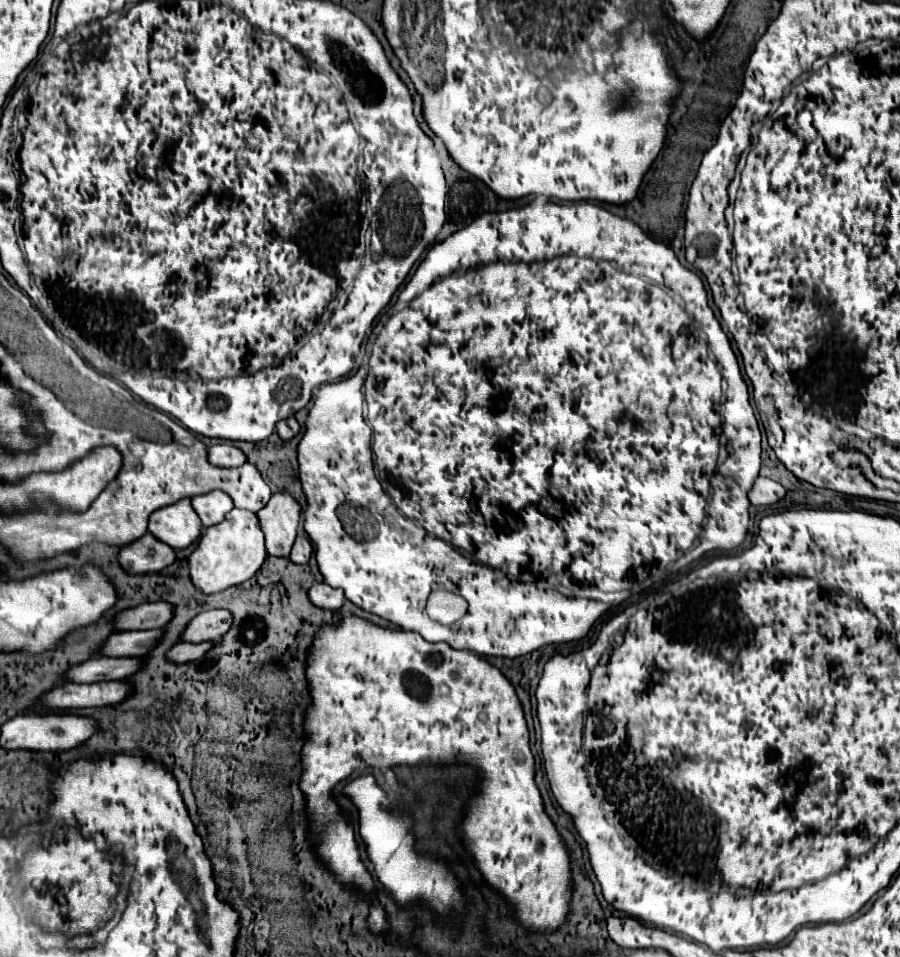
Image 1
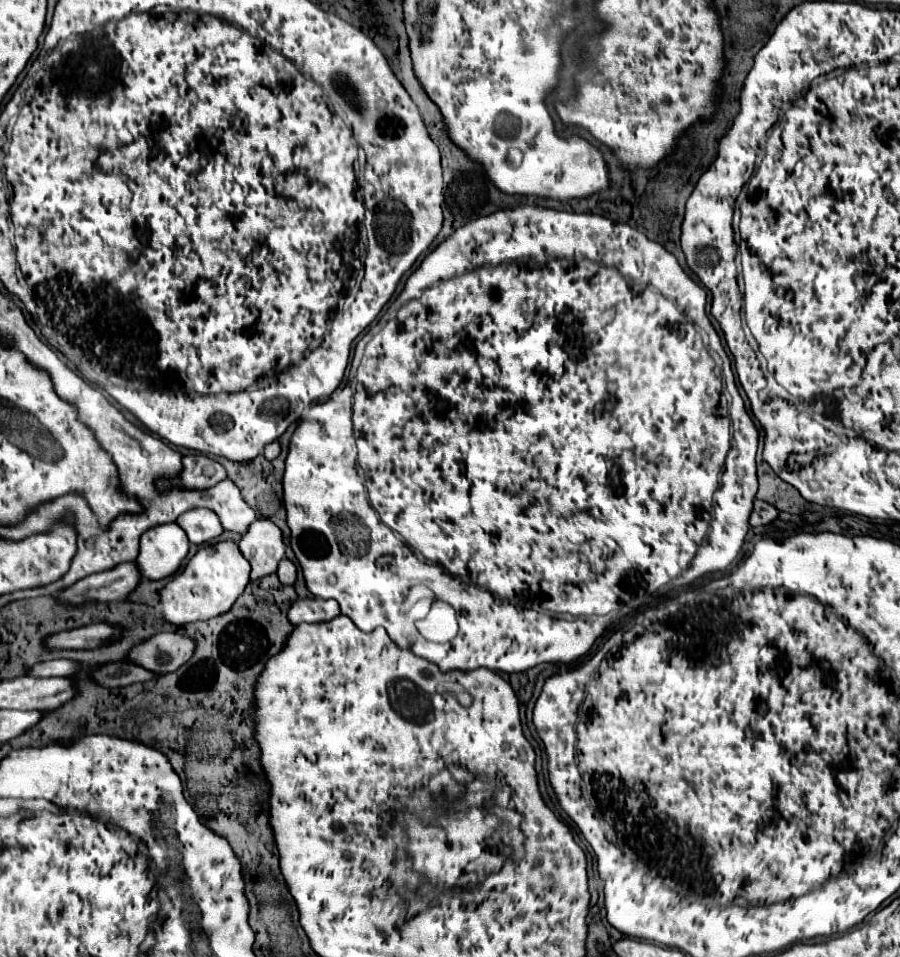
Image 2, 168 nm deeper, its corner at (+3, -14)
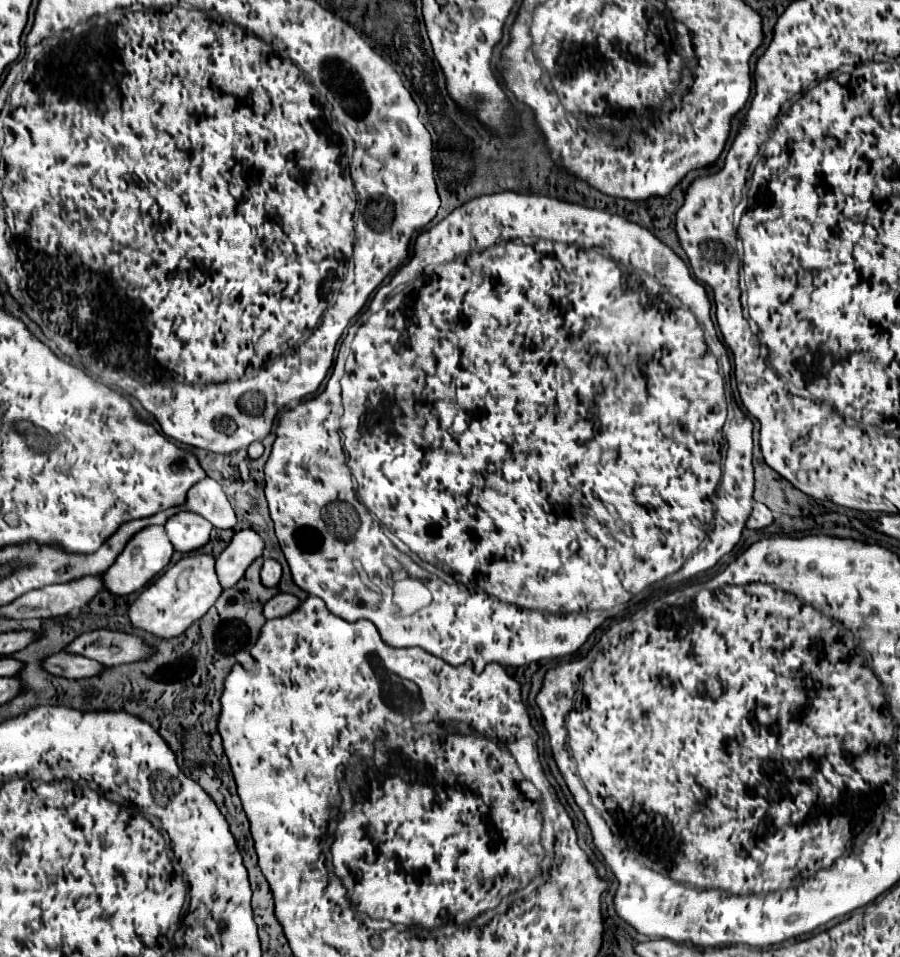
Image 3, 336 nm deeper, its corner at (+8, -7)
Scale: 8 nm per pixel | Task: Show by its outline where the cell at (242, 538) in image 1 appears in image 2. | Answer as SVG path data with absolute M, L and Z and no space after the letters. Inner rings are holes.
M223 541L223 543L213 543L207 547L201 547L189 559L185 569L163 587L163 591L161 591L161 615L167 623L171 623L175 627L183 627L183 625L195 623L195 621L209 621L221 613L227 613L229 607L237 601L237 597L243 593L247 583L249 583L249 565L247 565L247 559L243 559L243 555L239 555L237 543Z

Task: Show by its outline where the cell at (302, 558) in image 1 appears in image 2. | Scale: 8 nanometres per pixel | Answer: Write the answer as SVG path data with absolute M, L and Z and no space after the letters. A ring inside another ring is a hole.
M283 559L283 561L279 561L277 577L279 577L279 581L283 585L293 585L295 583L295 577L297 577L297 567L289 559Z

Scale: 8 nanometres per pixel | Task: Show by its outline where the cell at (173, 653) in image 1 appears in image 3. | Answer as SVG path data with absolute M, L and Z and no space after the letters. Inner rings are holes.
M58 652L48 656L48 660L44 660L44 666L48 668L48 672L56 676L76 678L76 680L98 676L98 672L104 668L102 664L96 664L94 660L86 660L84 656L74 656L70 652Z

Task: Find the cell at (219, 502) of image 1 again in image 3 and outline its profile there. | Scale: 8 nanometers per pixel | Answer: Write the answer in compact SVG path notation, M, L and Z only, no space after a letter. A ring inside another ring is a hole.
M178 512L166 522L166 534L178 552L202 548L212 532L212 524L196 512Z

